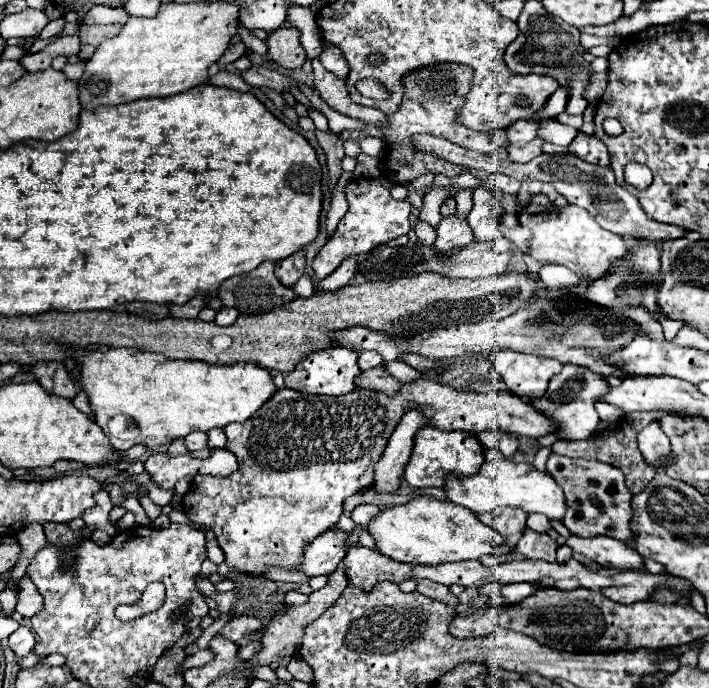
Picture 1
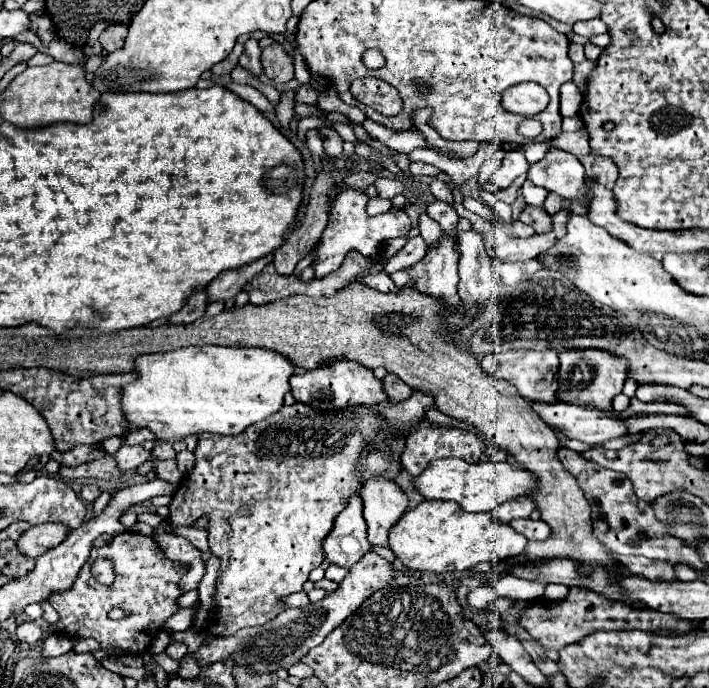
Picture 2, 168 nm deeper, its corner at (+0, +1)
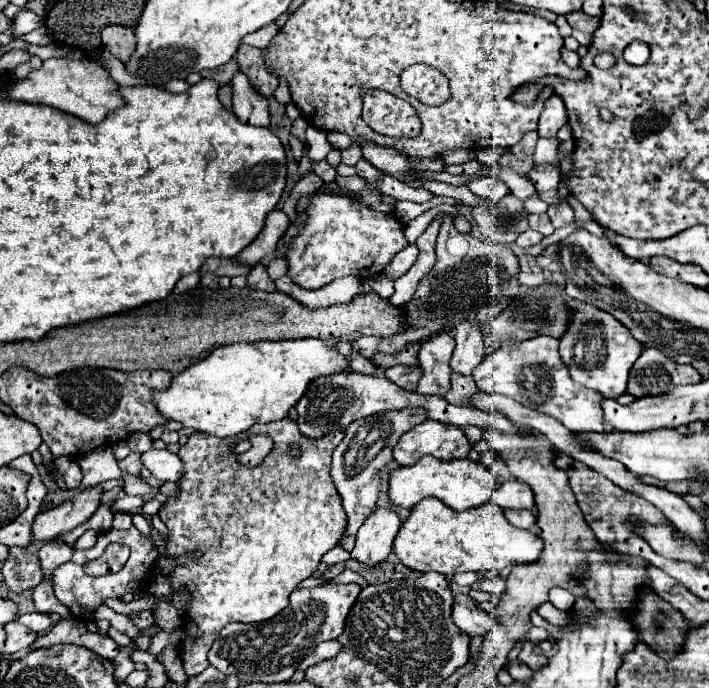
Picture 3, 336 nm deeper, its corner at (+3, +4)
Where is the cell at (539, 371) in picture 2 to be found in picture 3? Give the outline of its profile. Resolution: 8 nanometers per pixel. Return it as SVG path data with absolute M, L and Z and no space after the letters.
M537 336L511 348L499 348L483 358L483 362L473 370L473 378L479 390L509 396L527 408L559 420L571 432L603 432L603 396L601 392L593 392L591 388L577 384L569 376L569 370L559 356L557 338Z

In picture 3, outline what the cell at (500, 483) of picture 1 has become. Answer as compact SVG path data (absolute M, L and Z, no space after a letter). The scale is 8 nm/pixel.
M423 456L413 466L399 466L389 472L389 504L411 510L423 498L437 498L453 510L467 510L491 500L495 490L493 474L479 462L471 460L437 460L433 456Z

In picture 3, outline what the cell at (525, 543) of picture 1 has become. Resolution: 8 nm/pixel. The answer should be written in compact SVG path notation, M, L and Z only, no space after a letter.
M505 510L505 518L507 518L513 526L525 528L525 530L529 530L529 528L537 522L537 518L535 518L529 510Z

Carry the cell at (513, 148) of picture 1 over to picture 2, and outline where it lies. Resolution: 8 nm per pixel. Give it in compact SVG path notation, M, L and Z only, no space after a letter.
M510 149L510 151L506 151L506 157L504 157L502 165L498 167L498 171L492 175L492 183L500 189L506 189L516 177L526 175L528 167L530 167L530 163L526 161L524 153Z

